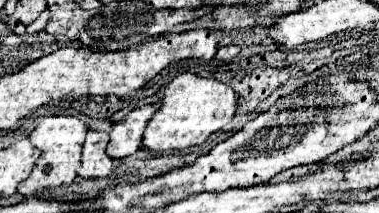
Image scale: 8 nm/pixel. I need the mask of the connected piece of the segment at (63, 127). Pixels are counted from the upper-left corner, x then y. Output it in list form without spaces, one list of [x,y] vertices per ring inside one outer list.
[[[47,116],[47,118],[43,118],[41,124],[29,134],[29,140],[33,142],[33,146],[39,148],[43,154],[39,156],[31,176],[25,182],[21,182],[19,194],[33,196],[35,192],[39,192],[43,188],[69,186],[77,176],[77,168],[81,166],[81,150],[83,150],[87,132],[89,132],[89,128],[75,116]]]

